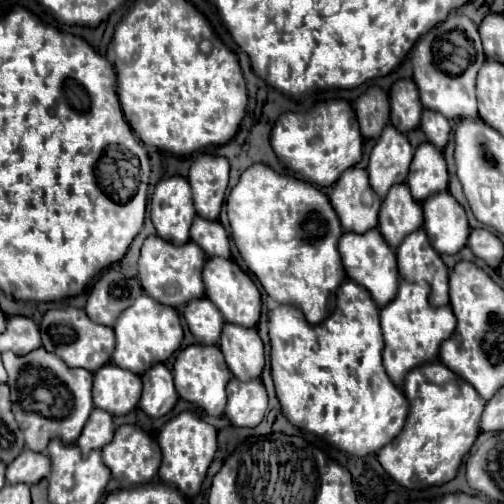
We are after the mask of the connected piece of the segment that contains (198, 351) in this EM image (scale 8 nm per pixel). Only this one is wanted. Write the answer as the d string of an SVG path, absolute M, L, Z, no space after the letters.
M193 344L193 346L187 346L185 350L179 350L175 364L173 364L173 376L175 376L175 390L183 400L197 404L209 416L221 416L223 414L225 404L227 404L225 386L231 378L231 372L223 360L219 346Z

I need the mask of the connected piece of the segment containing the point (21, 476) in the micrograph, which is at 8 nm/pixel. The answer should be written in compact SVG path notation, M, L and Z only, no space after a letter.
M25 448L21 456L17 456L9 466L7 466L7 482L17 484L37 484L41 478L49 476L49 456L43 452L33 452Z

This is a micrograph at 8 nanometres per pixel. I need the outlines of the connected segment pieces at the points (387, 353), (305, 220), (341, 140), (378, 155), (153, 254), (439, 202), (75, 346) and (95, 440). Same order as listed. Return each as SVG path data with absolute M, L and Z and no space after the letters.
M399 282L399 292L385 308L381 308L381 330L385 338L383 366L393 384L403 386L403 380L411 368L423 362L437 360L439 346L453 334L455 316L449 306L433 308L429 304L429 284L425 282Z
M259 162L249 166L231 188L227 196L227 216L235 246L265 292L279 304L301 308L309 324L323 322L331 312L331 296L345 280L345 270L341 268L341 256L337 252L337 240L341 238L343 228L329 204L329 198L311 184L293 176L277 174L273 168Z
M345 100L317 103L317 108L307 114L281 114L271 132L271 146L291 170L299 172L307 182L317 186L335 184L341 172L355 166L363 155L363 137L359 132L359 124L352 105Z
M391 124L383 128L375 148L371 150L369 158L369 182L371 188L385 198L385 192L393 184L401 184L407 180L409 164L413 160L413 148L403 132L397 132Z
M149 236L143 242L141 256L139 256L139 280L143 290L155 298L161 304L179 308L187 304L189 300L203 298L203 282L201 282L201 270L207 256L197 248L197 244L187 242L183 246L175 246L167 240L161 240L159 236Z
M447 190L429 196L423 202L425 232L439 254L457 254L469 238L469 224L463 206Z
M67 306L61 310L49 310L43 316L41 340L43 340L43 348L57 354L67 366L85 368L89 372L95 372L97 368L105 366L111 360L111 354L115 348L113 328L95 324L93 320L89 320L85 310L79 310L73 306Z
M95 408L77 440L77 446L85 456L95 450L103 448L113 438L113 416L101 408Z

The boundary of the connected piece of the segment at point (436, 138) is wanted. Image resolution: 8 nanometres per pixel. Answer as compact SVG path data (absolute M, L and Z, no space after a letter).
M423 110L423 116L421 116L421 130L425 132L427 140L437 146L439 150L445 148L447 140L449 140L449 132L451 132L451 124L449 120L439 114L439 112L433 112L433 110Z

